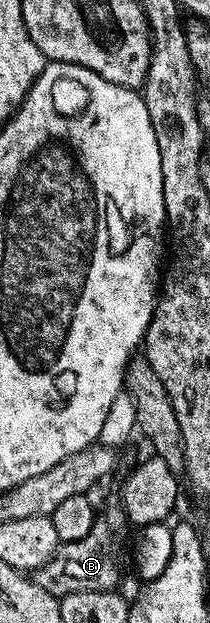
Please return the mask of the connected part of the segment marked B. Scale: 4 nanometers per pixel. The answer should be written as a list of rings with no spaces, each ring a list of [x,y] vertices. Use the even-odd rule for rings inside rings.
[[[105,507],[99,513],[86,538],[78,538],[78,542],[61,544],[53,554],[52,560],[46,562],[34,573],[34,579],[42,590],[51,596],[63,598],[75,592],[111,592],[120,580],[120,555],[124,552],[124,527],[130,521],[123,507]]]

